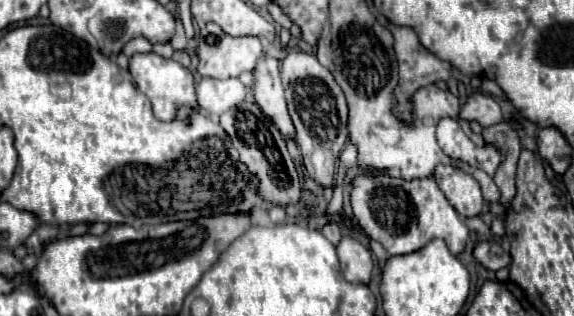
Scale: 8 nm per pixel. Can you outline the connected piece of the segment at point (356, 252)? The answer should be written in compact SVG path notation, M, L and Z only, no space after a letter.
M343 236L343 240L337 246L337 254L345 280L353 284L369 284L373 270L369 248L365 248L351 236Z

